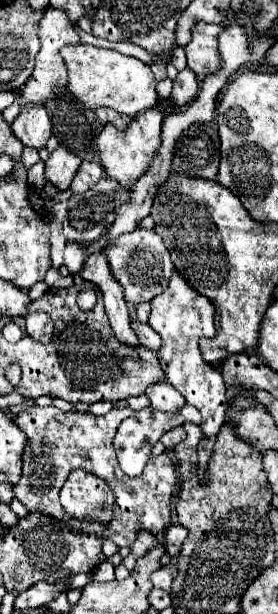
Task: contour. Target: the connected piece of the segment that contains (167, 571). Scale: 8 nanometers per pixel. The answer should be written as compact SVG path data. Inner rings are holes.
M173 564L161 566L155 574L151 574L151 582L153 582L155 588L161 588L165 592L171 592L171 584L175 580L175 574L177 574L177 570L175 570Z

